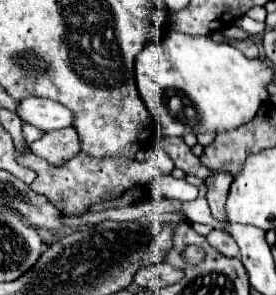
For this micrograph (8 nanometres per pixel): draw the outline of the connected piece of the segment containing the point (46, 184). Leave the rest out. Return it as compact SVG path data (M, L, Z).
M26 148L22 152L16 150L16 160L18 164L32 168L38 174L36 180L30 184L30 188L38 194L48 196L62 210L64 216L82 216L90 212L94 204L112 202L120 198L124 190L136 186L138 182L150 180L148 166L128 158L92 158L80 152L78 156L74 156L70 162L62 166L50 166L44 158L38 158L30 148Z

